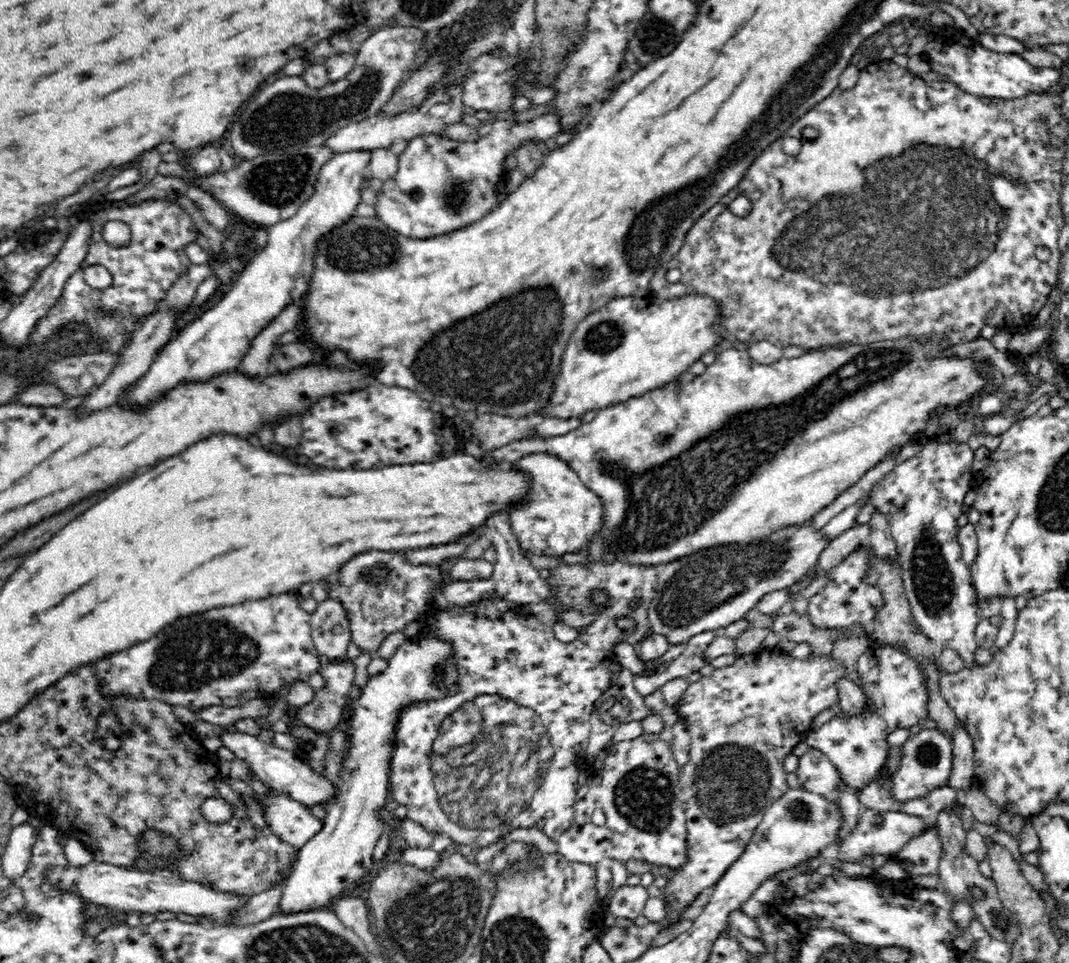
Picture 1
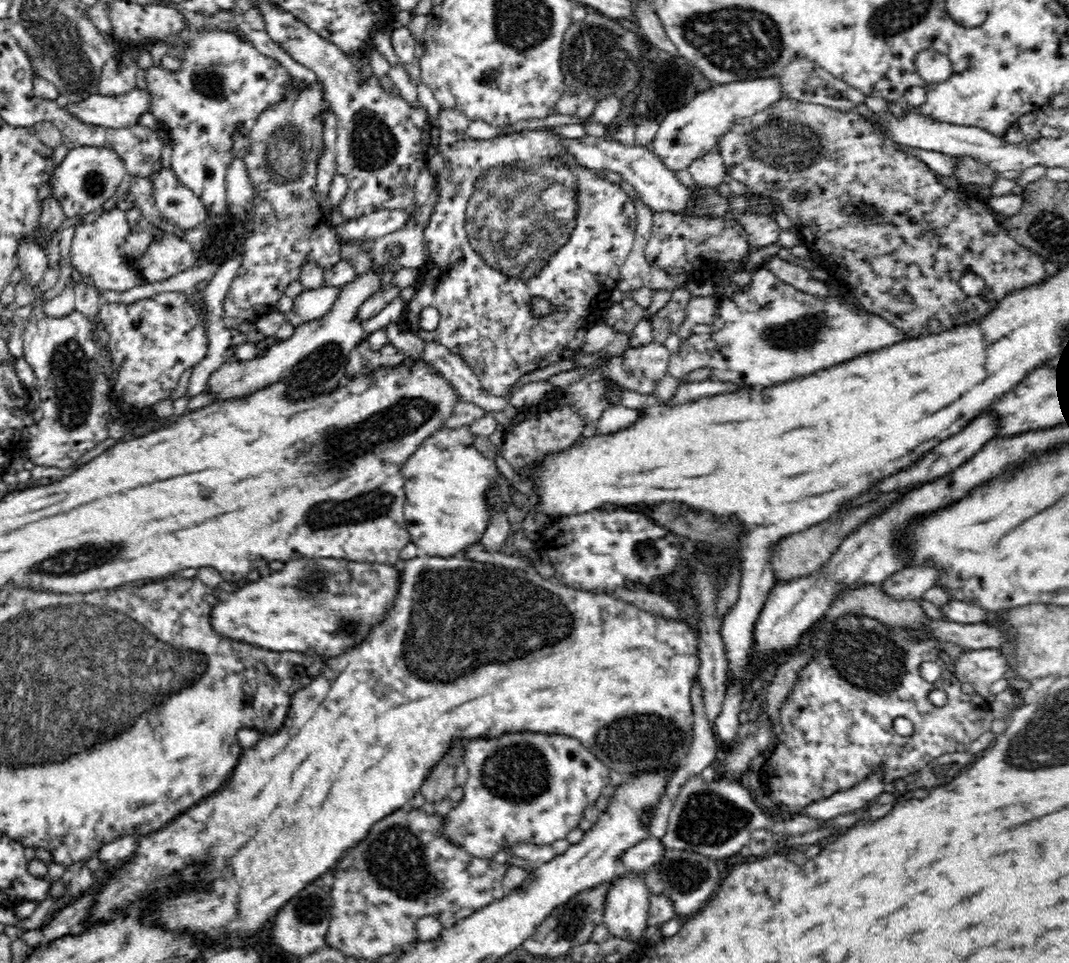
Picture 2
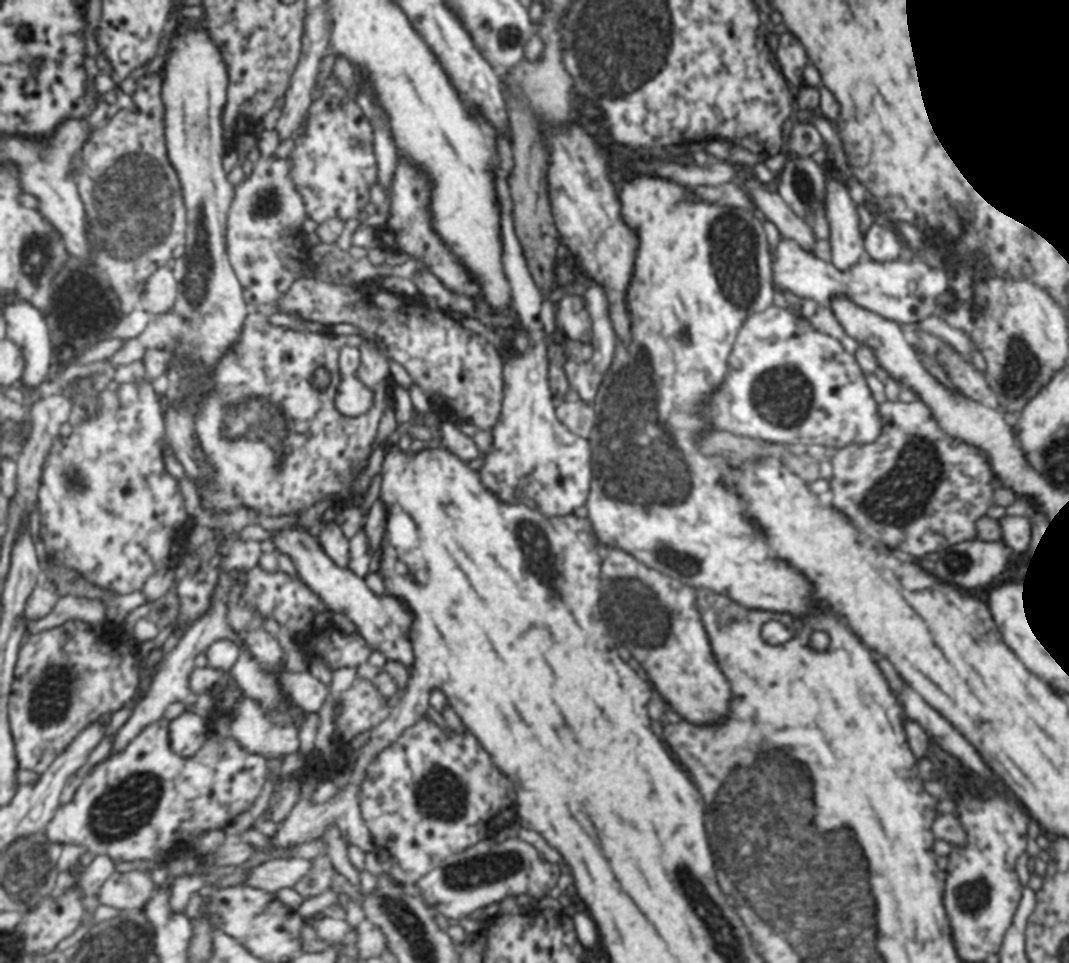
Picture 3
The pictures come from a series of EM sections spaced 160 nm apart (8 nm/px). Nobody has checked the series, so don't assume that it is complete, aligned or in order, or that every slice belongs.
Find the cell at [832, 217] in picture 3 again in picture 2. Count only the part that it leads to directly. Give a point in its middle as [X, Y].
[644, 857]

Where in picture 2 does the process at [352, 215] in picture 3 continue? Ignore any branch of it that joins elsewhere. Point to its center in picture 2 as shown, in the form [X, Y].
[774, 335]

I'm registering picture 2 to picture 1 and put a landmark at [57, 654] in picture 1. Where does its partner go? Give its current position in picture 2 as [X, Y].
[949, 342]

